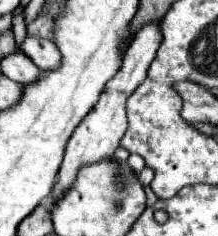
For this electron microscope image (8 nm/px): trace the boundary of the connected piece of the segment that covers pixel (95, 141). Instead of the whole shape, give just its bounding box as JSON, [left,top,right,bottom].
[51,22,163,198]

